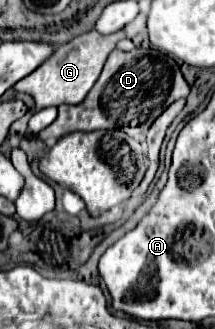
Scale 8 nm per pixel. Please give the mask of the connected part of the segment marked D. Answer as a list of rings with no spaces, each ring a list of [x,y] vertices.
[[[113,50],[103,66],[101,76],[93,84],[91,92],[81,104],[75,106],[59,106],[59,116],[53,124],[49,124],[45,130],[39,132],[39,138],[45,142],[47,138],[59,140],[61,136],[81,130],[113,130],[123,126],[139,126],[145,122],[153,122],[171,102],[177,98],[185,98],[189,94],[189,84],[185,82],[179,66],[173,58],[149,50],[133,50],[133,52],[121,52]]]

